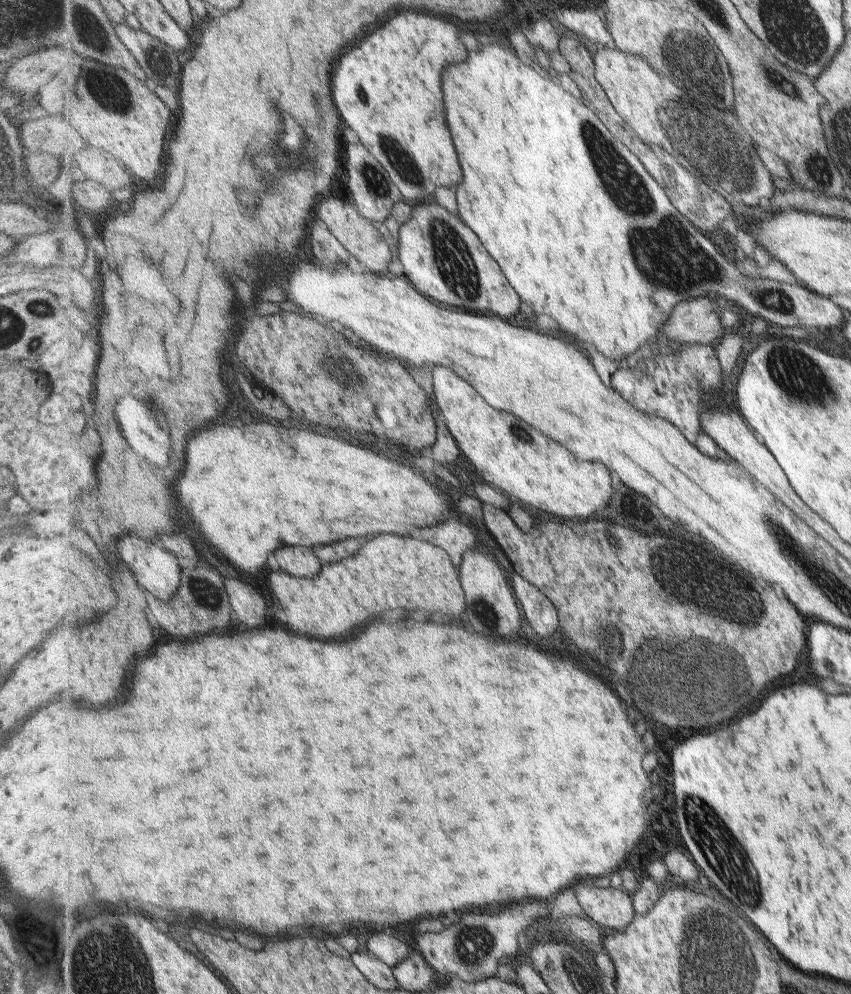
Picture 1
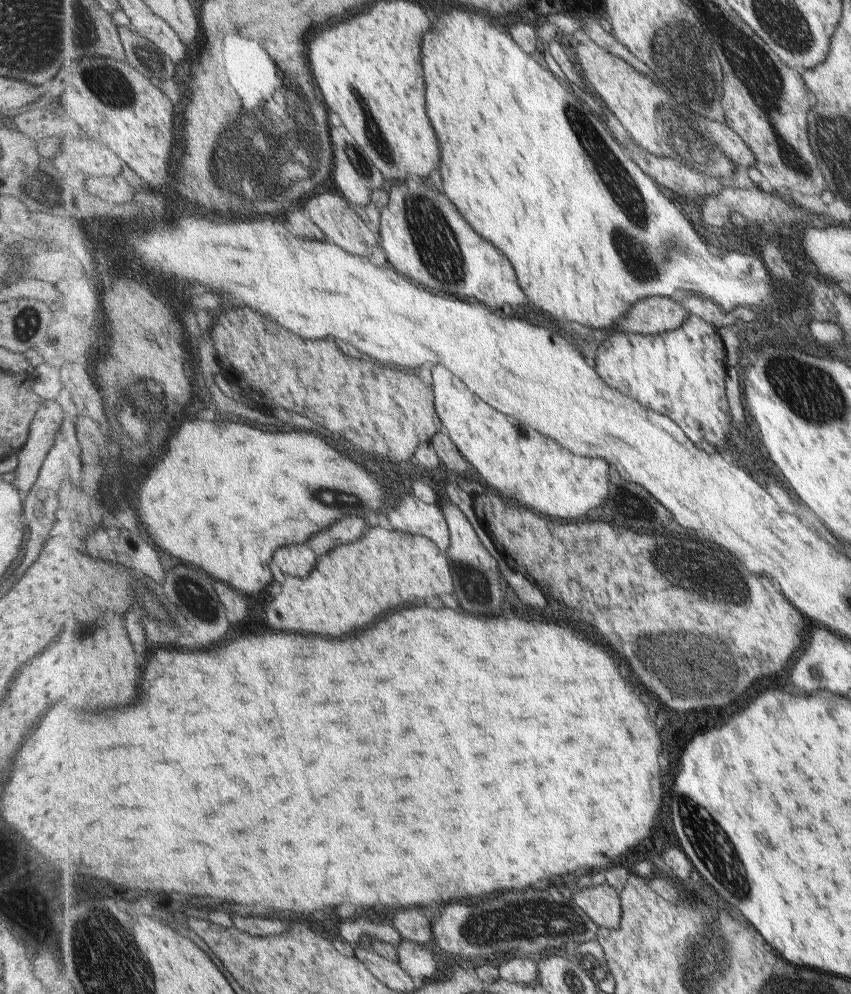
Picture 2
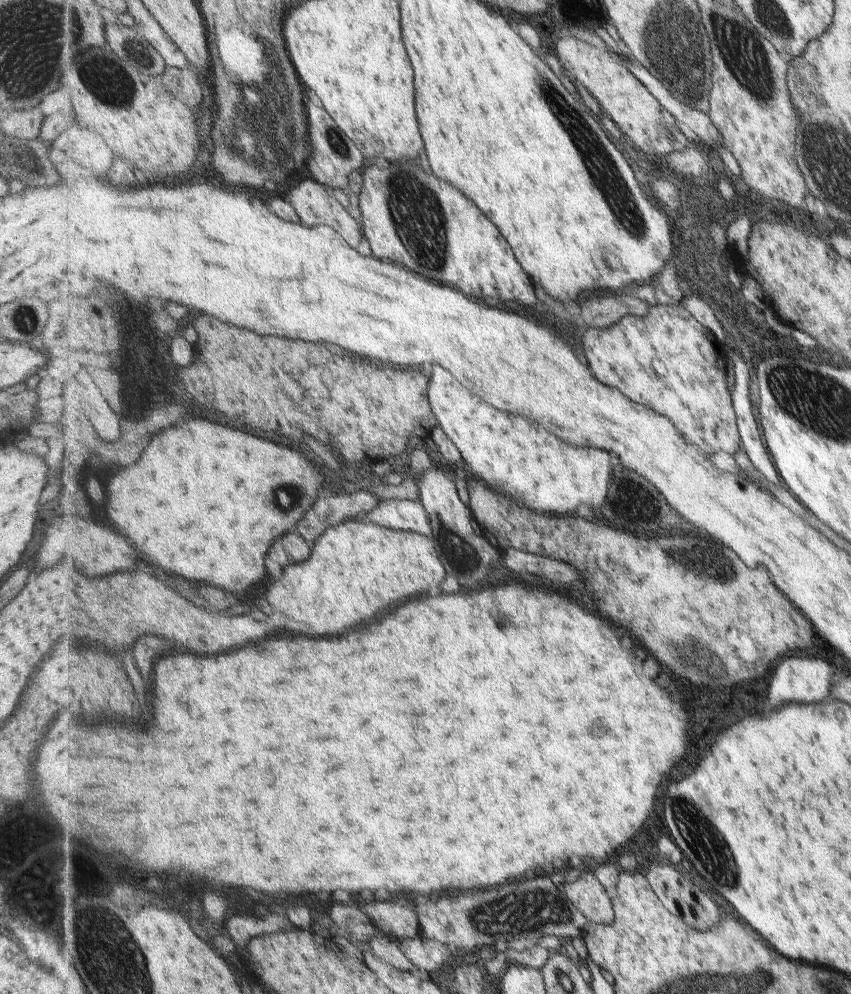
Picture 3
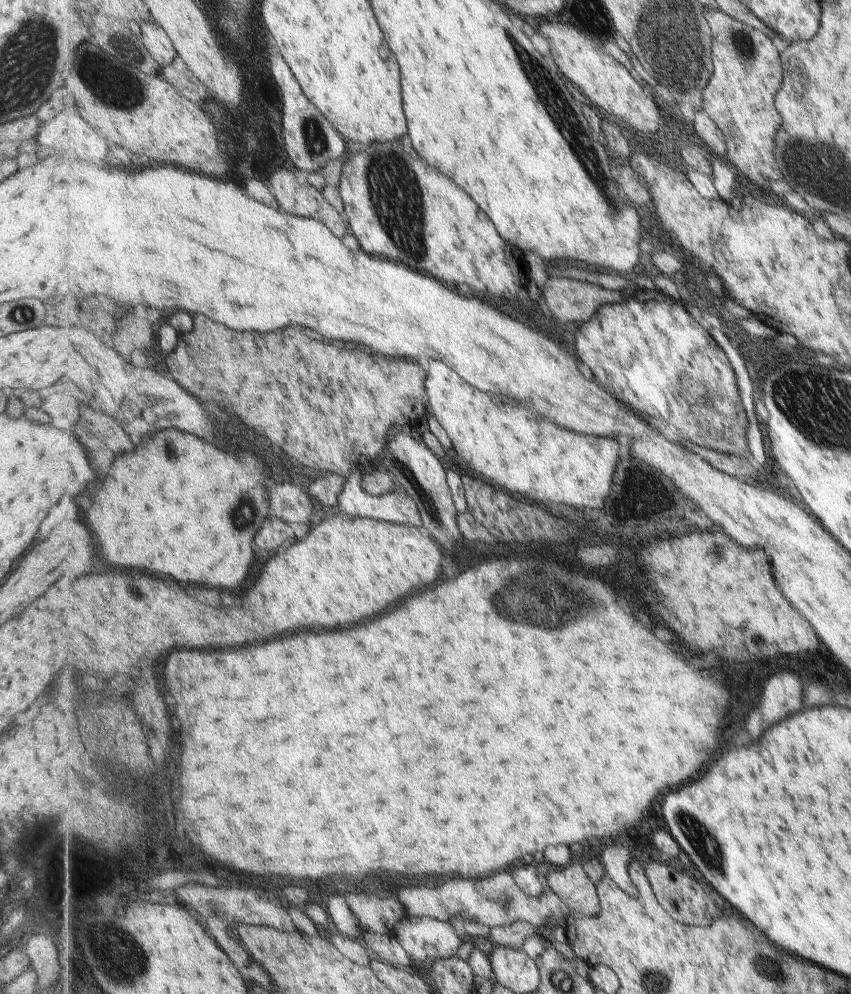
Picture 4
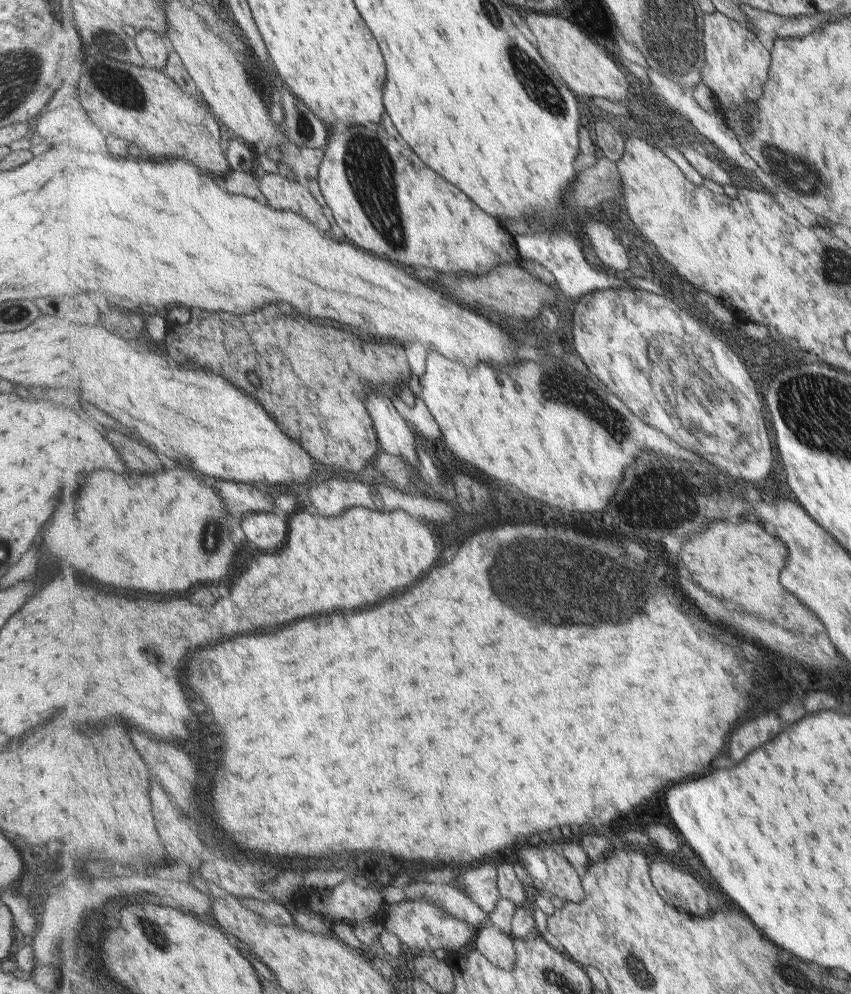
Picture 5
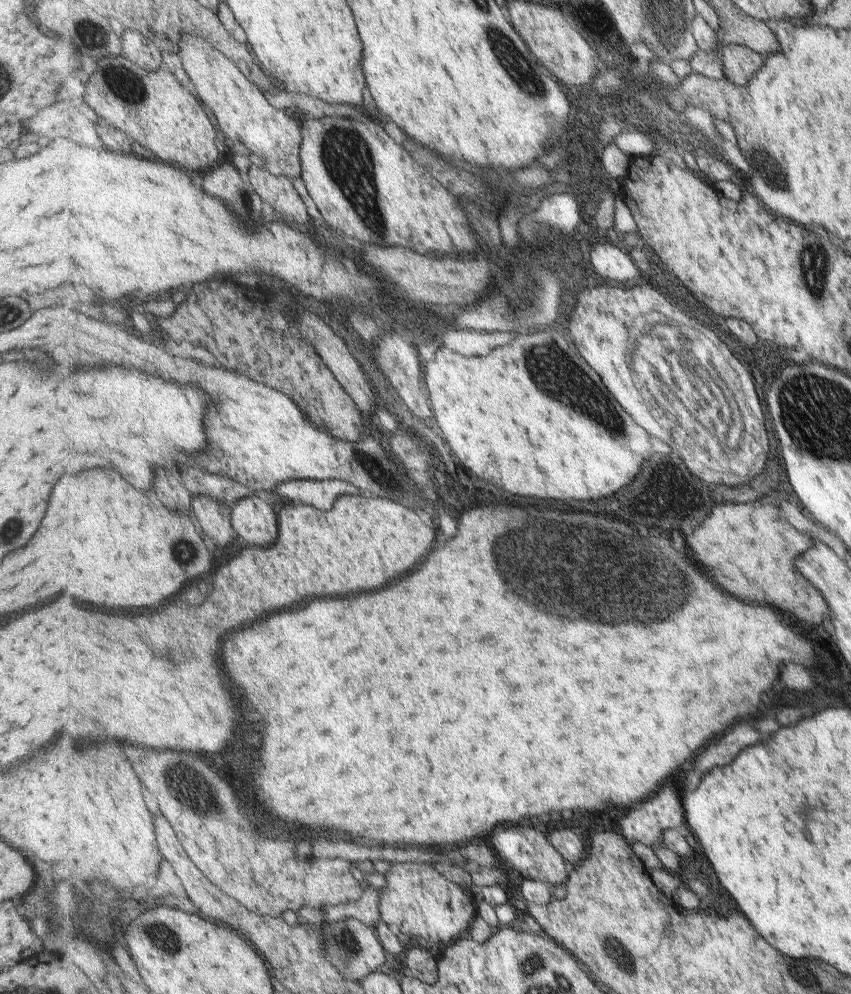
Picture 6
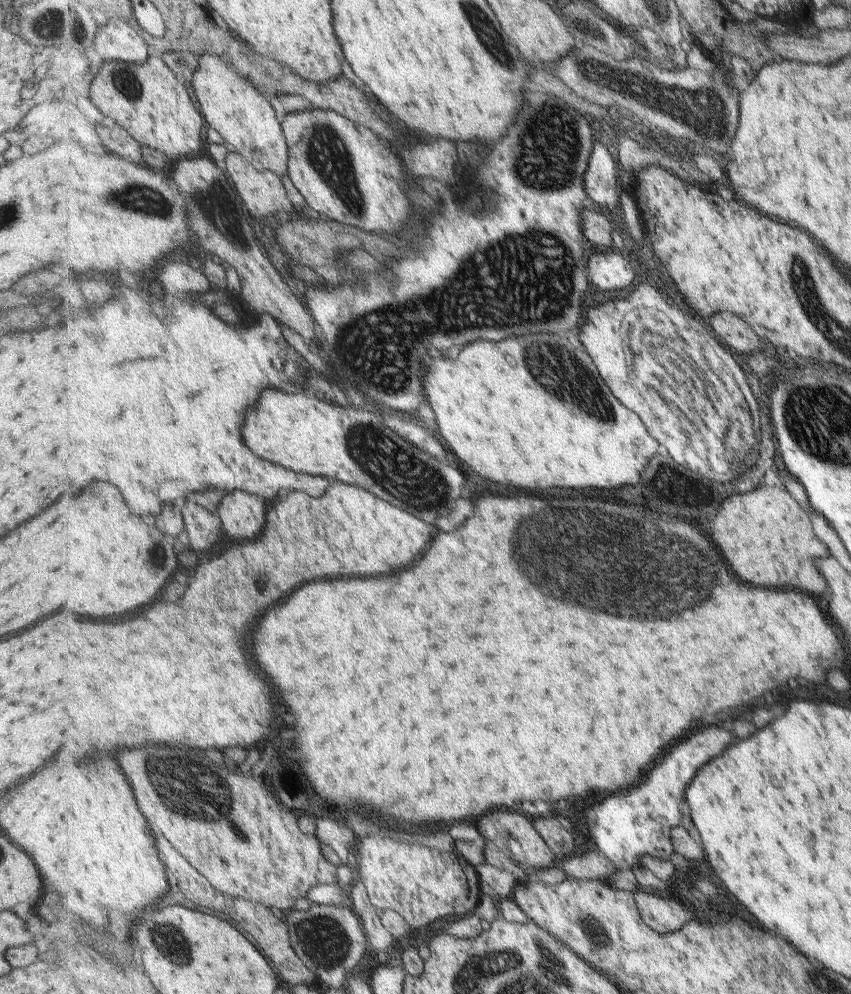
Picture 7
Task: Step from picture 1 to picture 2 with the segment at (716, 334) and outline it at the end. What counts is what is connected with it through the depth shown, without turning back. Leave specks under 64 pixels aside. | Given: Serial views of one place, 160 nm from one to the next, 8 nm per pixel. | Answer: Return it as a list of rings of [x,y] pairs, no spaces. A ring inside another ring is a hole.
[[[651,297],[637,303],[618,326],[627,333],[658,335],[677,331],[691,316],[692,312],[675,298]]]

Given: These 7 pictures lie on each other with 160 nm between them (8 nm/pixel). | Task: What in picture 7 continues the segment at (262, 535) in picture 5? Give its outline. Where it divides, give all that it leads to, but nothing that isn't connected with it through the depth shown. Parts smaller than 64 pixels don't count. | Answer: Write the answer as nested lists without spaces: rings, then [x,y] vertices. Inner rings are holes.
[[[236,489],[223,497],[217,513],[227,535],[235,540],[255,538],[265,526],[265,499]]]

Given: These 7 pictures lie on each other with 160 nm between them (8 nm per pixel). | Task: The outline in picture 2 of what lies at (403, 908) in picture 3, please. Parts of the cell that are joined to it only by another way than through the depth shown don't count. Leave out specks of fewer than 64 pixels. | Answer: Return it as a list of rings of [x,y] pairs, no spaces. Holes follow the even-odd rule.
[[[413,908],[411,912],[405,912],[405,910],[397,912],[392,924],[402,934],[405,941],[411,941],[418,945],[433,941],[433,924],[417,908]]]

